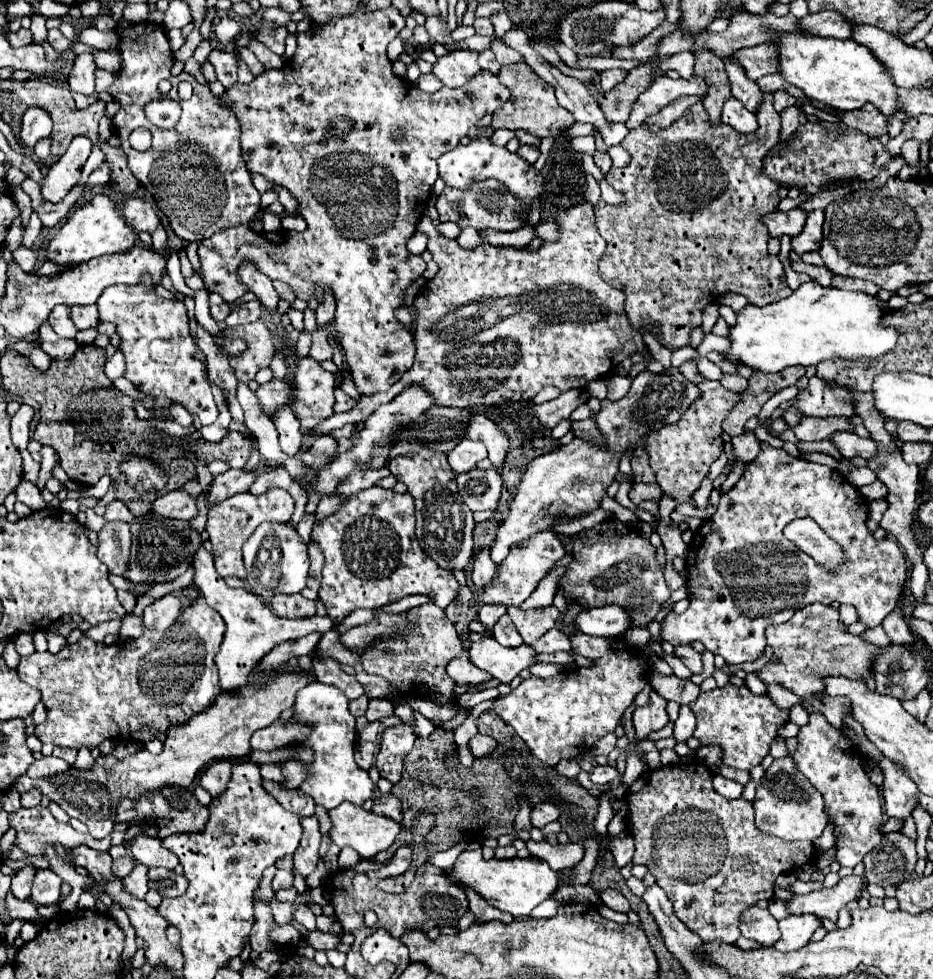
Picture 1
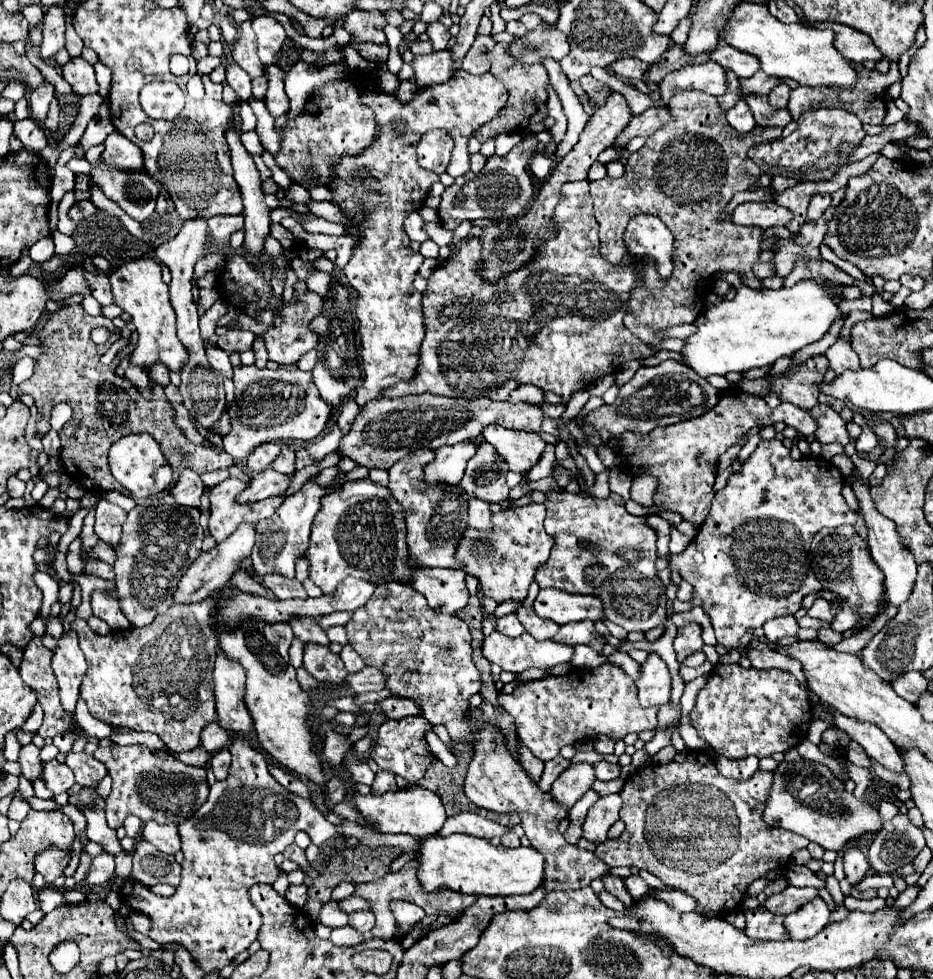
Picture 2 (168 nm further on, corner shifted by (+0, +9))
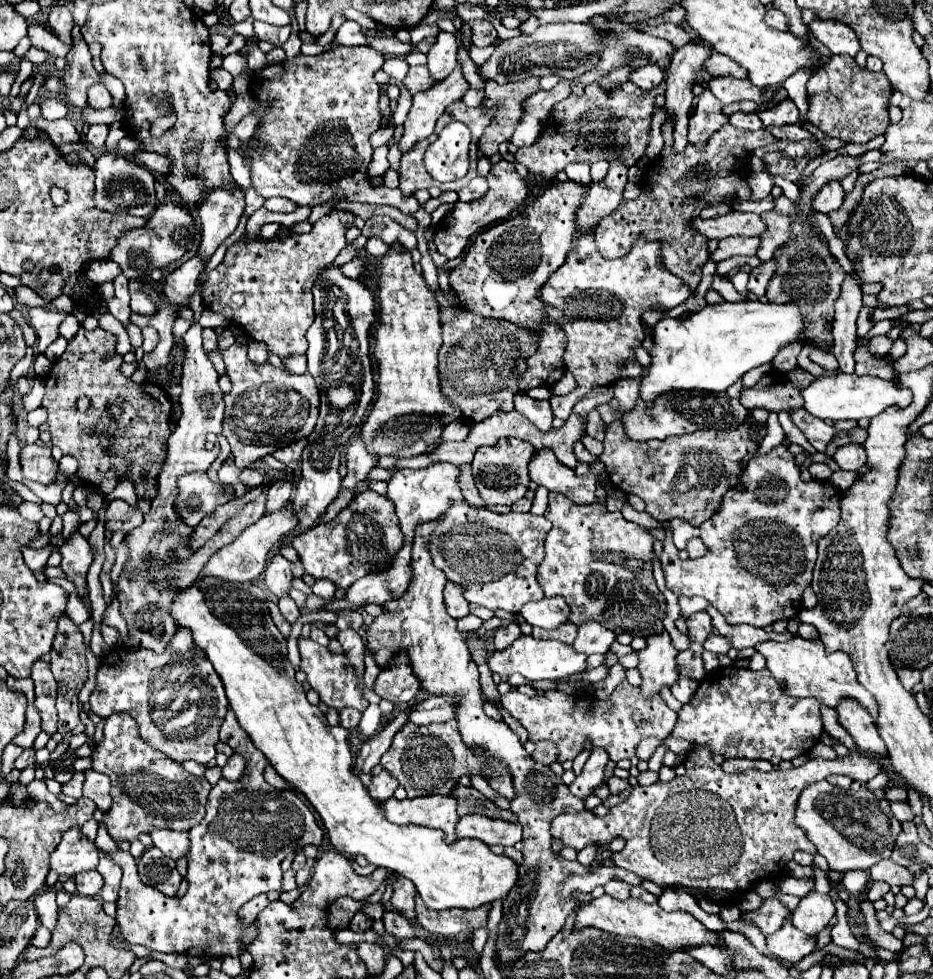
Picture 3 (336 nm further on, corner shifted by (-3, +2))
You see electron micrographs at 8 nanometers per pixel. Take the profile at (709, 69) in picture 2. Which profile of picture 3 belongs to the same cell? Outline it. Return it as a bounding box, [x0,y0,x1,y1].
[707,77,777,107]

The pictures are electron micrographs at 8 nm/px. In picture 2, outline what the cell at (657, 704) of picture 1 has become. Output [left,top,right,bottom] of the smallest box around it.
[636,654,670,708]

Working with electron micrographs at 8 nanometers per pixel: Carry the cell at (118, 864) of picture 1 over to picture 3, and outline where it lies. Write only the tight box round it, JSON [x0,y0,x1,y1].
[75,871,103,897]

